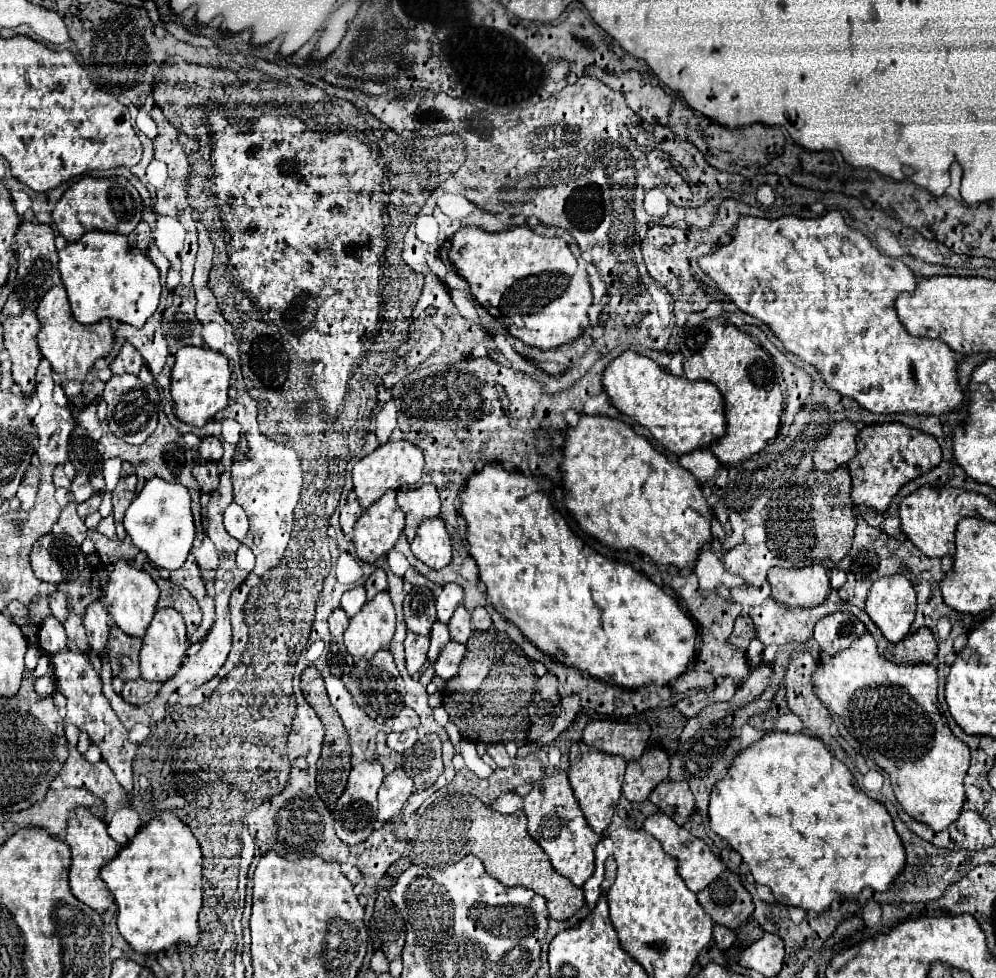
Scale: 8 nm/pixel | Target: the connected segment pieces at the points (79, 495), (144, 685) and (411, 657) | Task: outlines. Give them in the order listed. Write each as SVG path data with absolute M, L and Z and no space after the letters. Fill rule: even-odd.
M78 474L78 476L74 478L74 482L72 482L70 492L74 494L74 500L76 500L76 502L84 502L84 500L88 500L88 498L94 494L94 488L90 486L88 476Z
M132 680L132 682L126 682L124 684L124 690L122 690L122 698L128 702L128 704L134 704L134 706L142 706L142 704L148 704L152 702L158 692L160 692L160 686L158 682L146 682L146 680Z
M408 632L404 640L404 650L406 650L406 670L408 674L416 674L422 670L426 662L426 652L428 652L428 636L418 636Z

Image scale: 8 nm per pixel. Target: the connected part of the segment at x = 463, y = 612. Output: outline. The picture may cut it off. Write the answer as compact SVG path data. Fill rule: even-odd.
M464 606L456 608L454 616L448 622L448 630L450 630L450 638L454 642L460 642L460 644L466 644L466 640L472 636L472 632L474 632L472 618L470 618L470 612Z

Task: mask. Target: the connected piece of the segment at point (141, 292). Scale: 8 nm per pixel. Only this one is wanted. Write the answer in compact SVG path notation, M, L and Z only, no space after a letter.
M92 230L60 250L58 256L62 284L68 292L72 314L80 324L108 318L140 328L156 312L160 300L160 272L144 252L128 244L126 236Z

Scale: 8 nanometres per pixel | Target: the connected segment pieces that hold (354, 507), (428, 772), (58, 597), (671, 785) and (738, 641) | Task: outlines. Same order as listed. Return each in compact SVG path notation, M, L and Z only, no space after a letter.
M352 500L352 502L346 502L346 506L340 510L340 528L346 536L350 536L356 520L362 516L362 508L358 504L358 500Z
M426 734L402 754L402 768L414 780L416 792L430 788L442 774L442 742L438 734Z
M54 592L50 594L50 610L52 610L52 616L58 618L60 622L66 622L70 610L68 610L68 598L64 592Z
M664 780L652 790L650 802L668 814L678 826L684 826L694 812L694 796L686 782Z
M740 616L730 634L730 644L734 644L734 648L738 648L738 650L746 650L754 636L756 636L756 632L754 632L752 620L748 616Z

